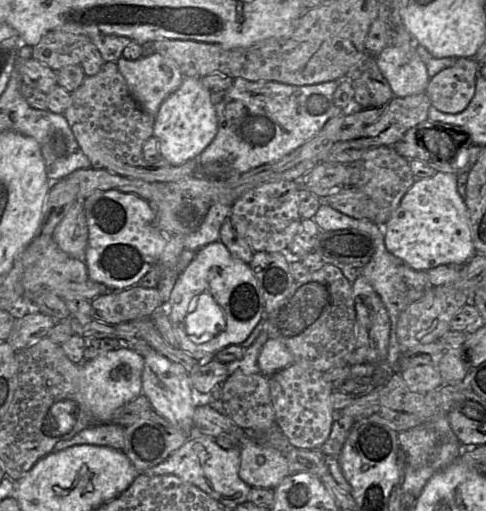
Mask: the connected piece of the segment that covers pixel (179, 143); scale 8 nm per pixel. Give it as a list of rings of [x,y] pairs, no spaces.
[[[184,77],[180,87],[163,101],[155,117],[154,136],[158,139],[163,159],[173,166],[197,159],[217,132],[218,119],[211,91],[202,84],[201,78]]]

